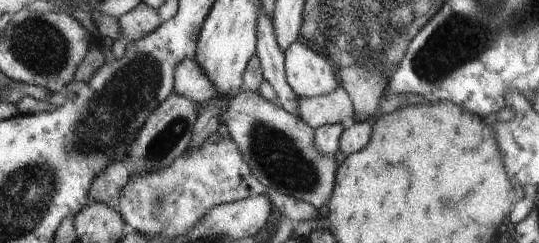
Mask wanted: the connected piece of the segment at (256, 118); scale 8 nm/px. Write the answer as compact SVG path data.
M240 89L228 100L226 109L220 114L220 122L228 128L254 175L268 189L275 188L318 209L328 204L339 165L334 155L318 153L314 143L315 129L301 117L288 113L257 91Z

